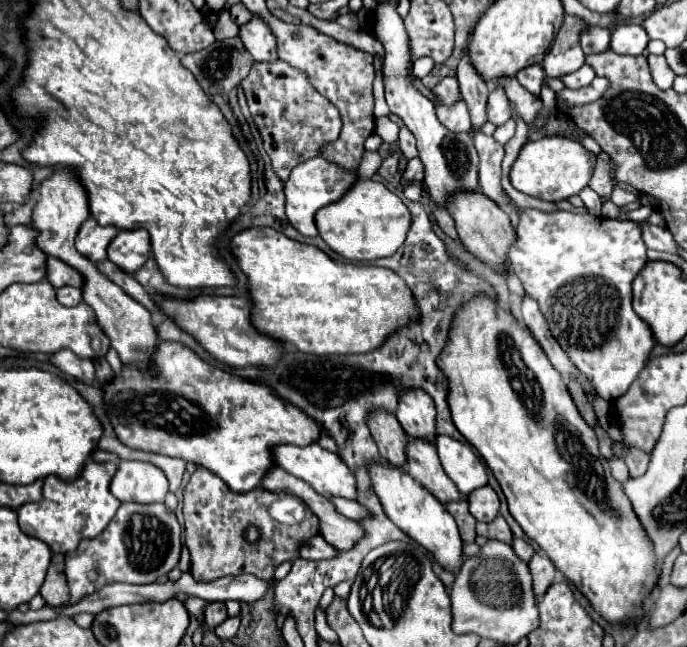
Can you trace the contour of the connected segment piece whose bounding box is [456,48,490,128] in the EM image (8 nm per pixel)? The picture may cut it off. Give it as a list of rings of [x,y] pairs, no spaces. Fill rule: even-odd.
[[[468,48],[462,50],[462,58],[458,64],[458,82],[460,82],[460,94],[462,100],[468,104],[472,126],[478,128],[486,122],[486,100],[488,100],[488,86],[484,78],[472,68],[472,60],[468,60]]]

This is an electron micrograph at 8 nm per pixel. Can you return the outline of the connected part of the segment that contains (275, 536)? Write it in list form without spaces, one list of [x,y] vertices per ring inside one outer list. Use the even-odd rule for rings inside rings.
[[[198,466],[184,488],[184,526],[188,530],[190,574],[194,580],[212,582],[230,574],[252,574],[260,580],[270,580],[280,562],[296,560],[300,544],[318,534],[318,518],[306,510],[304,520],[296,526],[278,524],[268,514],[272,502],[274,494],[264,488],[244,494],[232,492],[216,474]],[[248,526],[258,528],[260,538],[256,542],[244,538]]]

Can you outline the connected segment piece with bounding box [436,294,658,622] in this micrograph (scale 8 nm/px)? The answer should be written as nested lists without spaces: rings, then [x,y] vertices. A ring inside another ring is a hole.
[[[476,294],[468,304],[464,304],[464,308],[460,308],[460,312],[456,314],[456,320],[452,320],[452,332],[448,332],[444,352],[440,352],[436,362],[440,364],[440,370],[444,372],[444,376],[448,376],[448,404],[450,404],[452,422],[456,424],[458,432],[478,450],[478,454],[484,458],[484,462],[492,470],[494,478],[498,480],[498,484],[508,500],[508,510],[510,510],[512,518],[522,526],[526,536],[530,540],[534,540],[542,552],[548,554],[548,558],[564,574],[564,578],[568,578],[606,620],[626,622],[626,620],[636,620],[638,616],[642,616],[640,604],[654,590],[654,586],[658,582],[652,542],[648,540],[644,526],[640,524],[638,516],[634,514],[632,504],[622,490],[622,484],[612,478],[606,458],[598,452],[598,442],[596,442],[594,430],[578,414],[578,410],[570,398],[570,392],[566,388],[564,378],[560,376],[560,372],[556,372],[556,368],[552,368],[552,364],[548,364],[548,358],[544,356],[544,350],[540,348],[540,344],[536,344],[536,338],[532,336],[532,332],[528,332],[528,328],[524,328],[524,324],[520,320],[516,320],[508,310],[504,310],[494,298],[490,298],[486,294]]]

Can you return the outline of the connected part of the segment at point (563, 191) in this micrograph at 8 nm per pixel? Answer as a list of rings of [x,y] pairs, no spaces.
[[[544,136],[540,140],[530,140],[522,146],[520,156],[512,166],[510,180],[514,188],[524,194],[542,198],[546,202],[558,202],[580,194],[580,190],[588,186],[594,166],[596,156],[588,152],[580,142],[562,136]]]

